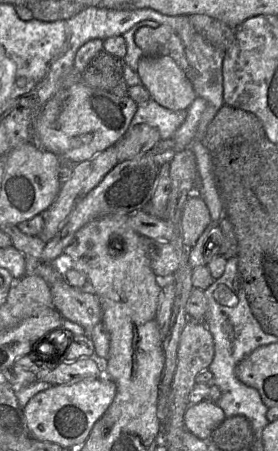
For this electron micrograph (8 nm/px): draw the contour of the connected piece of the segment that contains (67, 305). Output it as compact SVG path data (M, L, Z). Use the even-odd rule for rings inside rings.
M65 279L50 284L50 290L53 308L64 319L82 326L86 335L102 322L102 308L96 294L71 287Z

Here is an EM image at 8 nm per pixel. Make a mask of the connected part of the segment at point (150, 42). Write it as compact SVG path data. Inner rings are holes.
M168 25L141 27L134 35L143 56L170 56L186 74L189 63L181 39Z

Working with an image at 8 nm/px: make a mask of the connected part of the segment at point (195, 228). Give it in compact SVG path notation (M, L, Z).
M191 193L181 213L181 235L188 247L195 246L198 238L212 222L204 200L196 193Z

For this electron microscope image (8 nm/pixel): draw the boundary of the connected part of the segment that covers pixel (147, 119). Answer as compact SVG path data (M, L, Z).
M151 98L138 104L130 127L138 124L147 124L158 130L161 139L168 139L173 137L185 117L185 110L170 110Z

